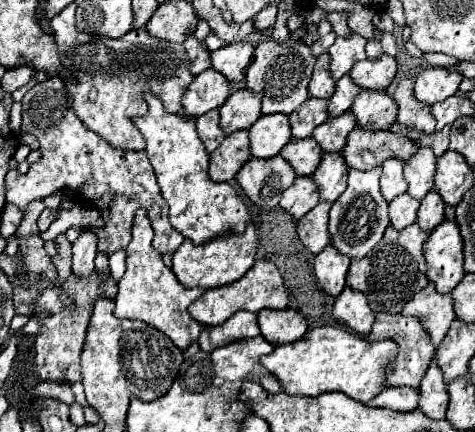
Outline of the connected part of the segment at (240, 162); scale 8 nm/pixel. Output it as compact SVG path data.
M234 132L224 138L220 148L210 154L210 178L214 182L228 182L250 160L248 132Z

